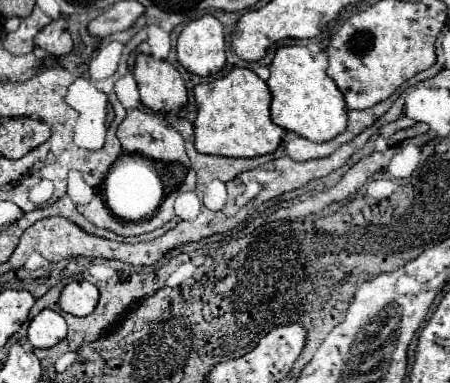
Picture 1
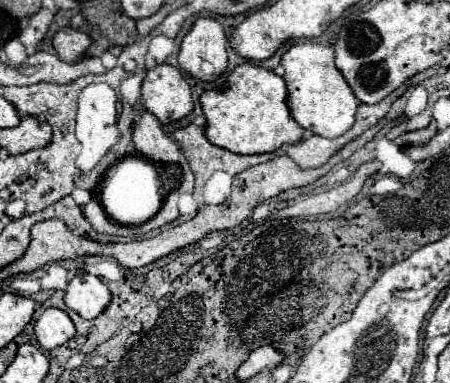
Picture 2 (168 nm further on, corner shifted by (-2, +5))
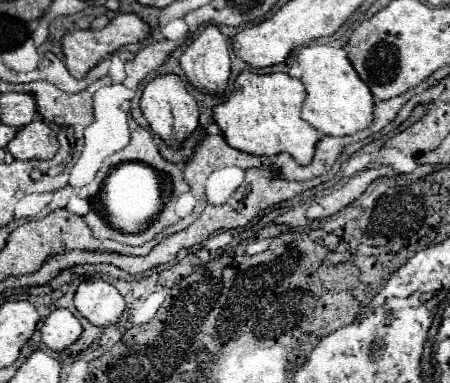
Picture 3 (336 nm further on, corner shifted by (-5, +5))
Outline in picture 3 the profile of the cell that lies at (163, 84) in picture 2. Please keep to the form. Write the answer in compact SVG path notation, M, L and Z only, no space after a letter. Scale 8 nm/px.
M158 74L154 80L150 80L142 92L140 110L142 110L144 118L148 120L150 128L160 138L164 138L166 144L170 144L174 148L180 146L174 142L182 142L198 126L198 104L194 100L194 96L188 92L188 82L176 74Z

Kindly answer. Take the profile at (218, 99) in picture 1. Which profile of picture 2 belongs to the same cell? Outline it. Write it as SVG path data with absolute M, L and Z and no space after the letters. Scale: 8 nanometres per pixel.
M251 62L239 64L221 90L207 90L201 96L203 114L207 118L207 140L235 154L275 152L283 144L299 142L305 130L293 120L287 106L287 86L281 76Z

